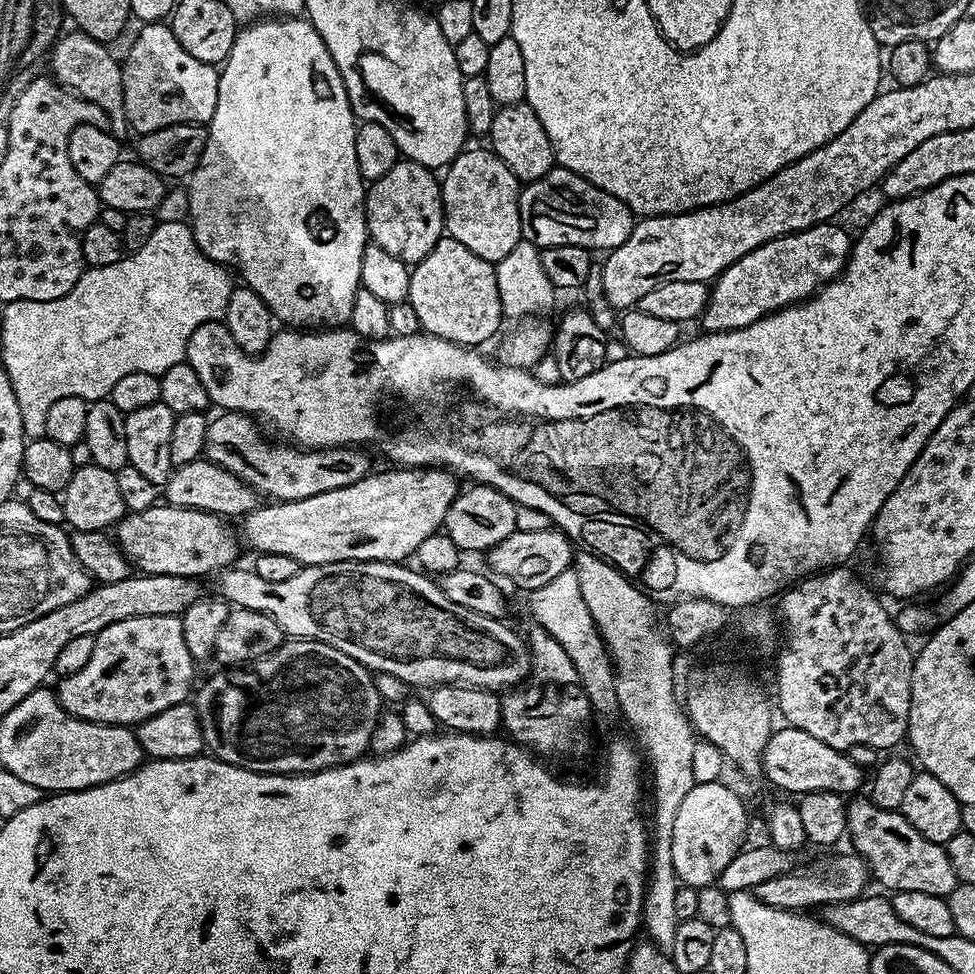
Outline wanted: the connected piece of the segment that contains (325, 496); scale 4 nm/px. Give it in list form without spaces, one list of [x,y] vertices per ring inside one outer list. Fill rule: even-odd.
[[[392,466],[387,470],[389,472],[373,471],[371,474],[362,477],[361,480],[354,482],[350,486],[342,486],[338,490],[326,490],[322,494],[314,494],[310,498],[261,503],[253,512],[249,512],[247,516],[243,517],[243,543],[247,545],[247,547],[249,544],[254,550],[253,553],[286,554],[290,558],[294,558],[302,566],[310,564],[329,564],[330,562],[342,562],[343,560],[387,560],[389,562],[404,562],[407,561],[407,556],[408,559],[415,557],[418,546],[422,546],[423,540],[425,538],[430,538],[430,534],[434,534],[443,529],[446,514],[450,510],[450,506],[458,494],[458,487],[456,488],[458,480],[453,473],[437,468],[402,468],[399,466]]]

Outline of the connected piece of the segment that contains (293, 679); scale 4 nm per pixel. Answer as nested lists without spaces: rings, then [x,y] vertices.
[[[289,639],[287,642],[275,648],[270,654],[266,654],[257,660],[251,660],[248,664],[229,667],[227,670],[216,670],[212,677],[199,688],[194,696],[196,713],[202,726],[202,734],[207,751],[211,755],[246,770],[255,772],[274,772],[277,774],[299,774],[301,772],[321,772],[323,768],[337,768],[339,764],[350,764],[353,760],[361,759],[369,751],[371,735],[380,720],[382,713],[382,701],[372,681],[373,673],[354,658],[342,654],[342,650],[334,650],[326,642],[317,640]]]

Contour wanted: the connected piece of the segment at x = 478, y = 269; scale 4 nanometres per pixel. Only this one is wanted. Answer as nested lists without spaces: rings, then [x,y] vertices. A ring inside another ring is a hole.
[[[445,235],[426,258],[415,264],[411,273],[407,301],[412,304],[421,329],[427,335],[465,346],[484,346],[480,344],[501,331],[500,320],[505,319],[505,314],[499,300],[493,261],[478,258],[474,250],[466,250],[462,242]]]

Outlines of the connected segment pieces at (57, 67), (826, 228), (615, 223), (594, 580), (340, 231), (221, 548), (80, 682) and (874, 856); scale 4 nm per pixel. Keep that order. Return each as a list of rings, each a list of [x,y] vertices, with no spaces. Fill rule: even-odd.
[[[72,30],[57,41],[50,53],[50,70],[53,79],[65,88],[73,91],[84,100],[101,106],[104,115],[110,118],[111,132],[119,141],[125,141],[130,134],[125,110],[124,75],[121,63],[111,56],[109,47],[99,40],[90,38],[85,32]]]
[[[825,222],[758,246],[716,277],[704,308],[703,331],[708,334],[733,332],[758,322],[771,312],[815,296],[844,271],[844,265],[852,255],[853,243],[849,229],[836,222]]]
[[[553,166],[542,178],[529,180],[520,189],[520,235],[537,248],[582,246],[611,250],[630,238],[634,213],[614,194],[586,182],[570,170]]]
[[[587,550],[575,553],[574,567],[578,586],[582,586],[582,598],[614,661],[615,671],[619,673],[616,682],[619,715],[625,716],[629,726],[640,735],[638,744],[647,771],[648,768],[652,771],[650,863],[644,889],[642,924],[653,936],[649,937],[656,947],[668,954],[674,946],[674,930],[681,921],[674,899],[682,884],[676,877],[673,863],[673,829],[681,803],[697,783],[694,778],[694,746],[698,743],[698,733],[681,701],[680,704],[676,701],[676,672],[672,669],[674,648],[652,621],[649,597],[620,569]]]
[[[265,18],[259,22],[253,22],[247,26],[241,27],[236,34],[236,41],[230,50],[228,59],[224,61],[219,69],[220,81],[218,82],[218,106],[214,106],[214,118],[208,121],[206,131],[206,150],[202,154],[202,158],[198,162],[198,166],[193,170],[192,175],[187,177],[186,191],[188,194],[188,220],[196,244],[202,250],[204,256],[208,256],[214,263],[221,266],[231,266],[240,271],[240,276],[245,285],[256,291],[258,298],[262,298],[262,302],[266,302],[266,306],[270,309],[273,317],[277,321],[280,320],[284,324],[293,324],[296,330],[327,330],[330,328],[342,328],[348,324],[350,318],[350,309],[354,306],[354,294],[361,288],[360,271],[362,270],[362,250],[370,243],[368,234],[368,223],[364,217],[364,198],[366,195],[366,181],[362,178],[362,174],[358,170],[358,154],[354,154],[354,138],[356,137],[356,129],[358,127],[357,117],[352,115],[352,107],[348,101],[346,94],[346,86],[340,77],[338,66],[334,62],[334,58],[330,54],[330,50],[326,46],[326,42],[322,42],[322,38],[318,34],[318,30],[307,18]]]
[[[157,502],[150,510],[128,512],[114,528],[114,539],[133,569],[153,576],[174,574],[193,578],[211,577],[237,563],[242,540],[229,521],[202,510],[176,507]]]
[[[180,616],[126,618],[106,626],[95,638],[90,662],[78,674],[63,677],[54,688],[70,715],[92,723],[135,726],[189,699],[194,661],[186,650]]]
[[[852,798],[848,800],[848,830],[847,839],[852,839],[855,855],[861,856],[864,863],[867,864],[869,873],[884,888],[889,888],[889,893],[898,892],[917,892],[918,894],[934,894],[935,896],[948,897],[958,883],[954,874],[954,866],[950,866],[950,858],[946,851],[945,845],[935,844],[926,838],[922,838],[922,834],[918,834],[918,830],[914,830],[914,826],[910,826],[910,822],[906,822],[906,818],[899,812],[890,808],[879,808],[877,804],[870,798],[864,800],[856,800],[860,798]]]

